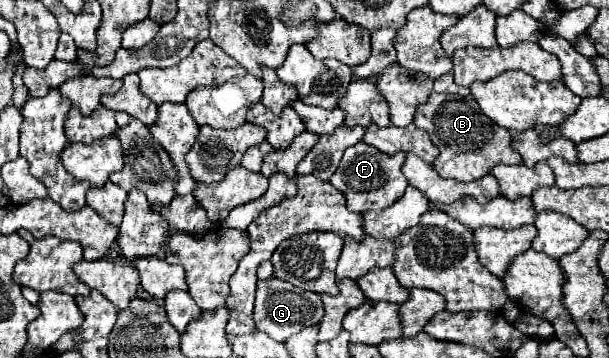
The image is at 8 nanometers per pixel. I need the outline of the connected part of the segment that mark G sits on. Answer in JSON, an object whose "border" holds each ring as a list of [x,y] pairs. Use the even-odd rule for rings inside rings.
{"border":[[[276,277],[258,281],[258,285],[256,285],[256,303],[254,303],[256,329],[264,331],[266,335],[270,335],[276,341],[286,341],[292,333],[298,333],[300,329],[304,329],[308,325],[320,323],[322,315],[324,315],[322,301],[312,291],[302,291],[302,289],[294,287],[292,283],[286,283]]]}

